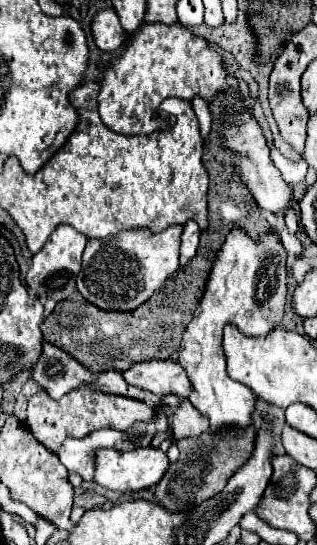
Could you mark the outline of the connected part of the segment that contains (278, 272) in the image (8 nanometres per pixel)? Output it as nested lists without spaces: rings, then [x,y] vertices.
[[[233,229],[217,253],[203,299],[195,309],[193,321],[183,333],[179,365],[185,367],[195,387],[189,395],[189,401],[199,409],[203,417],[209,419],[213,431],[223,431],[229,427],[247,429],[253,423],[255,393],[227,375],[223,327],[235,325],[243,335],[265,337],[271,333],[271,329],[281,325],[285,309],[289,307],[285,257],[287,253],[275,231],[255,243],[241,229]]]

